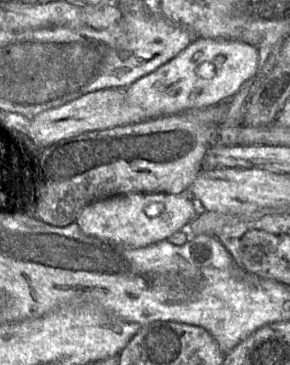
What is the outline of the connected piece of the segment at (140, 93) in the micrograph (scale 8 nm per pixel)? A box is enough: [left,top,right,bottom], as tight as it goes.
[125,37,258,119]

